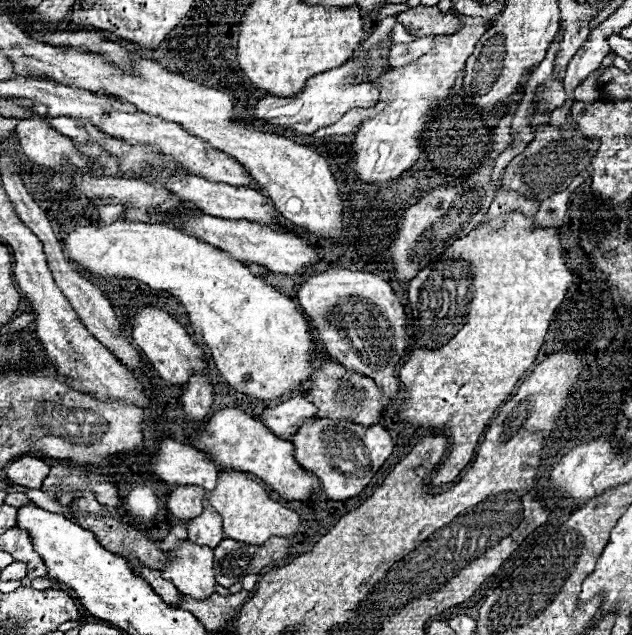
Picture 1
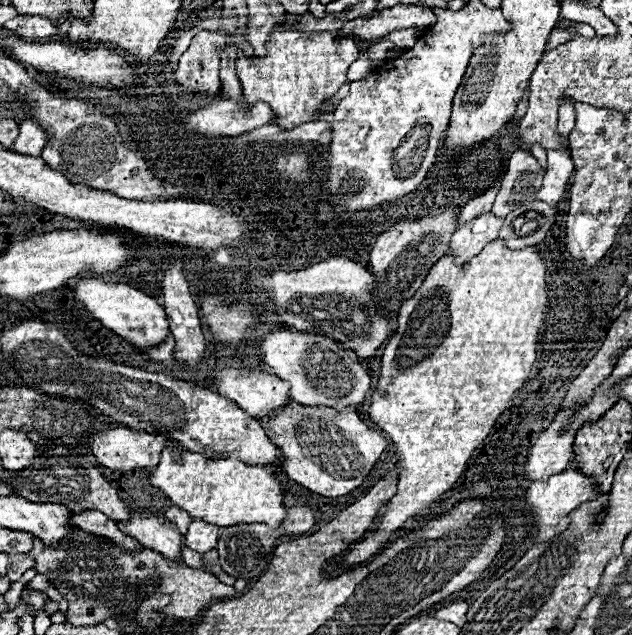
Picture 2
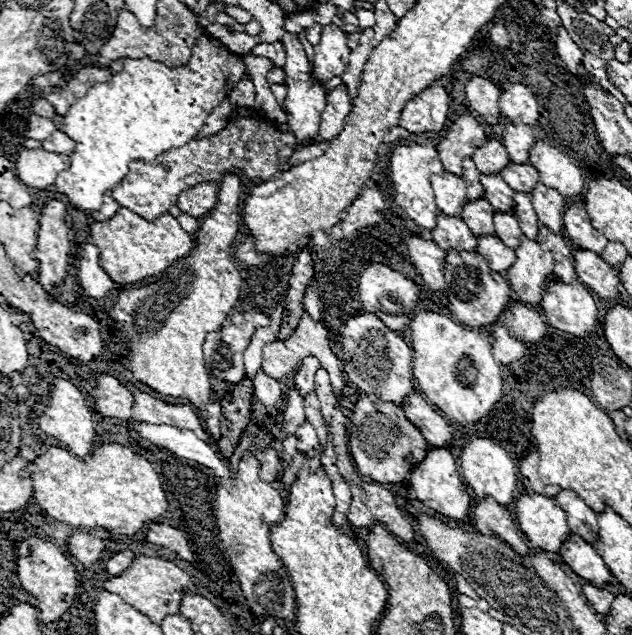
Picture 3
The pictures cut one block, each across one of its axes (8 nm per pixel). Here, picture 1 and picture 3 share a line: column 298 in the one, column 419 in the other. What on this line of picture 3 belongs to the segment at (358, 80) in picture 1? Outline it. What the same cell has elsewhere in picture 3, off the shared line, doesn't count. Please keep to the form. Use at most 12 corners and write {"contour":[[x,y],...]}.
{"contour":[[434,82],[406,102],[398,126],[440,132],[452,98]]}

